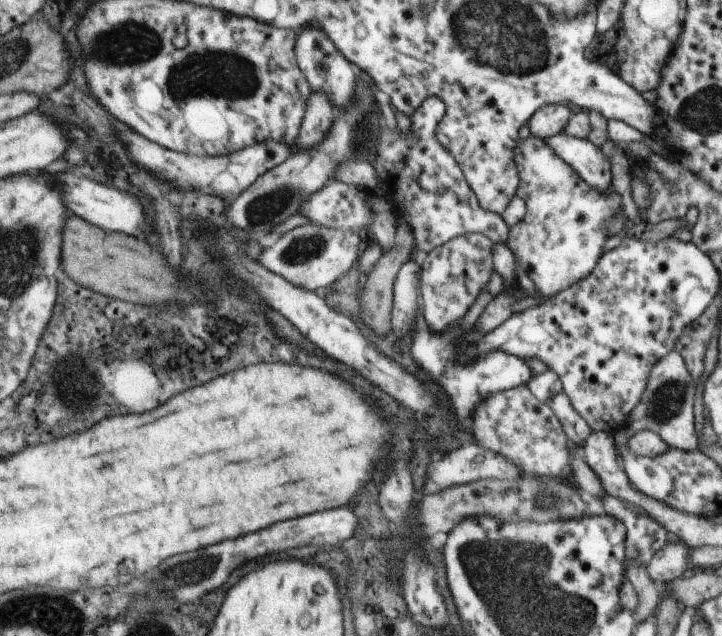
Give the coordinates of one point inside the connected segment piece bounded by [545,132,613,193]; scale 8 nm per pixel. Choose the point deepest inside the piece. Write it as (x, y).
(586, 160)

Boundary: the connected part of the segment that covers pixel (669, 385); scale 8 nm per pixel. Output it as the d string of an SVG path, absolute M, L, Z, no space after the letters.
M669 351L662 356L653 367L650 368L647 387L641 402L633 408L629 414L630 426L621 431L627 438L639 431L655 433L669 448L692 451L698 448L698 435L693 421L693 393L695 386L687 372L681 355L675 351Z

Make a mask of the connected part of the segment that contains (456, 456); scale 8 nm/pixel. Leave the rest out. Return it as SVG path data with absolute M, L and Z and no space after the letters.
M469 444L469 446L461 446L457 450L451 450L449 454L445 454L445 458L439 458L437 462L429 464L427 478L425 478L421 492L432 495L449 486L457 486L457 484L467 484L481 479L513 480L519 476L520 470L500 454L483 450L476 444Z

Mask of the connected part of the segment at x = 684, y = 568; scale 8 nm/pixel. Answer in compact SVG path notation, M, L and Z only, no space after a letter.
M683 542L675 544L665 543L657 552L652 554L649 562L645 565L647 576L655 582L664 585L683 576L693 570L686 560L689 548Z

